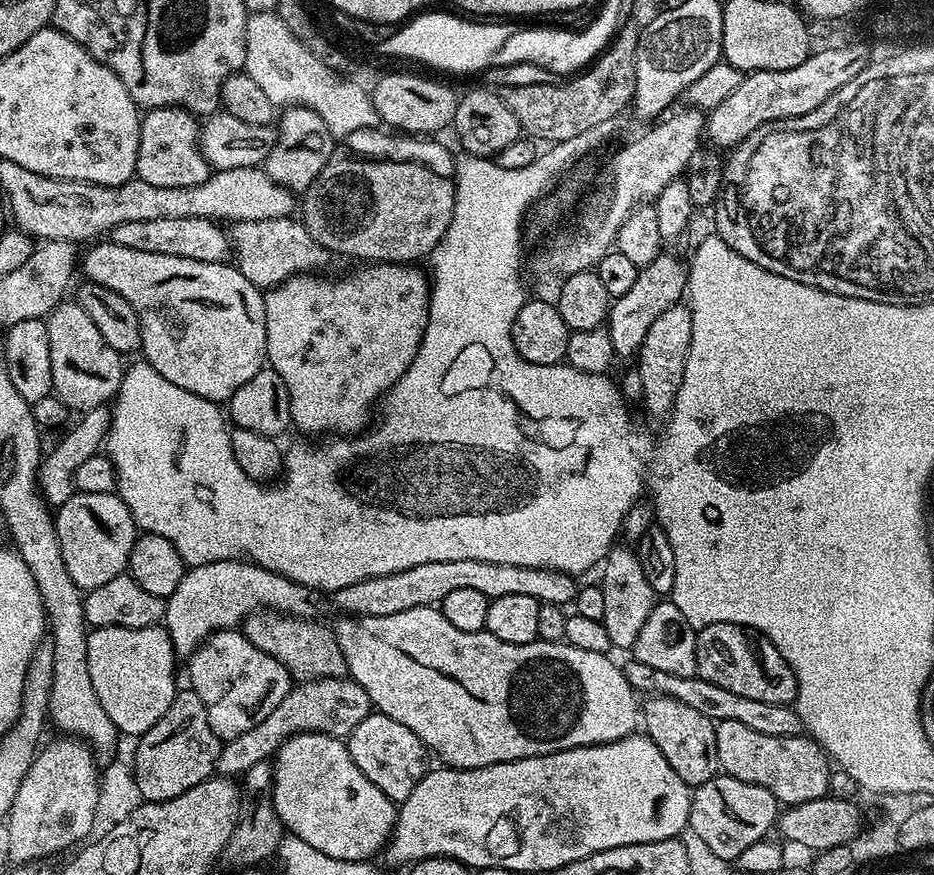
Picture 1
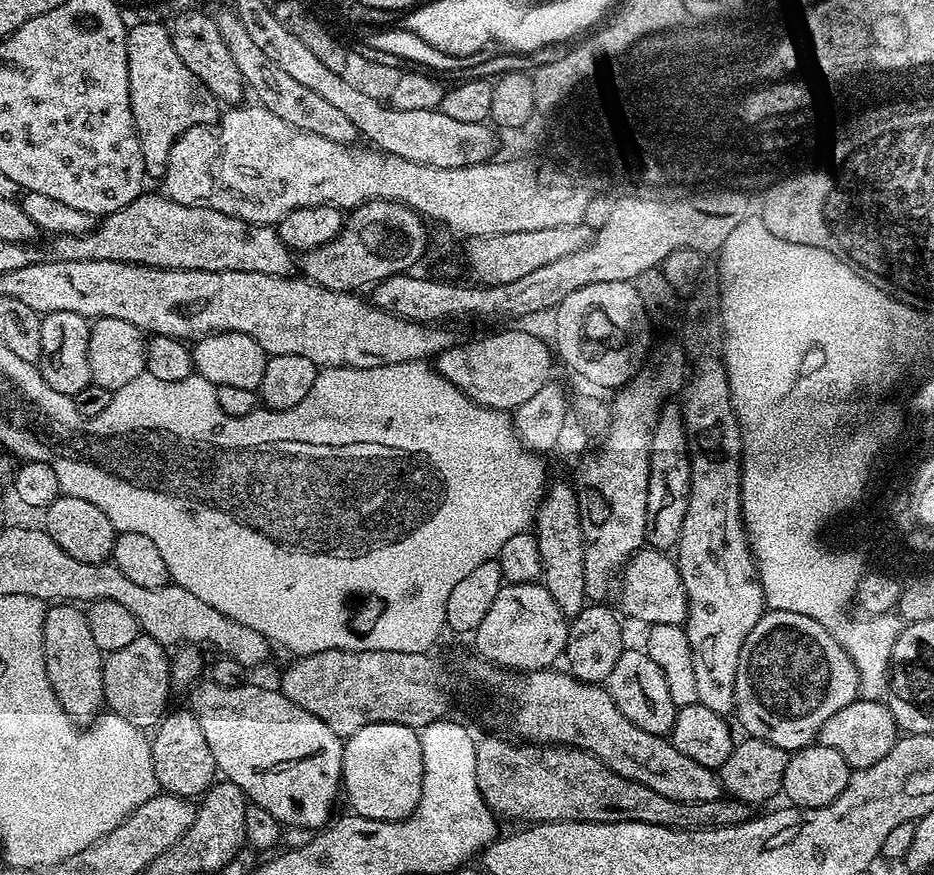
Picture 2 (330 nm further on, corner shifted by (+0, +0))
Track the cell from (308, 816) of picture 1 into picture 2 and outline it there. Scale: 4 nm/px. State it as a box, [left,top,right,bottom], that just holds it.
[190,682,344,829]

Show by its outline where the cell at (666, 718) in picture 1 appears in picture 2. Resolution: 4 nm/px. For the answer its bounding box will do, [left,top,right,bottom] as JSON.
[606,646,677,737]

